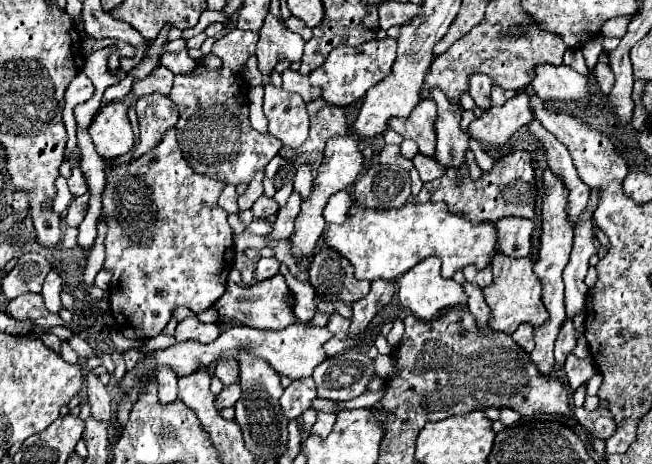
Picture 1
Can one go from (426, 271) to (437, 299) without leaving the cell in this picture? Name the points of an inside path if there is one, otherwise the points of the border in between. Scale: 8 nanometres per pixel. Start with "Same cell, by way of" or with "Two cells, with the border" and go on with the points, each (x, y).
Same cell, by way of (435, 284)

